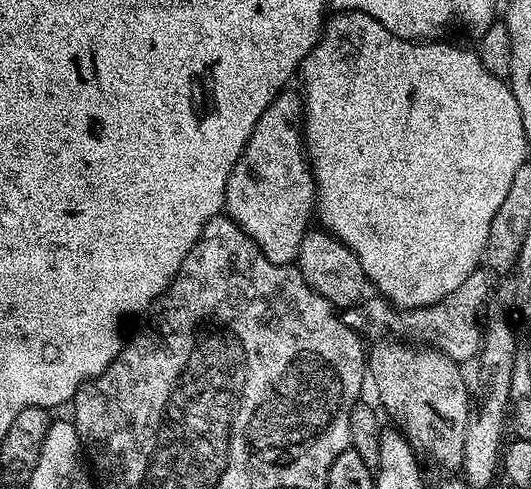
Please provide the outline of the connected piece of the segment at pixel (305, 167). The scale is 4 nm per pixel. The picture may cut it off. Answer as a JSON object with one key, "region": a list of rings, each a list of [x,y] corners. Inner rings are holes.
{"region":[[[285,88],[272,101],[270,108],[258,116],[258,124],[254,124],[254,132],[250,132],[250,140],[228,177],[224,210],[227,217],[236,222],[242,232],[250,236],[250,240],[258,244],[266,260],[291,266],[302,248],[302,240],[310,229],[308,221],[311,218],[313,221],[317,206],[316,178],[312,175],[312,167],[304,148],[304,99],[297,91],[295,94],[292,88]]]}

